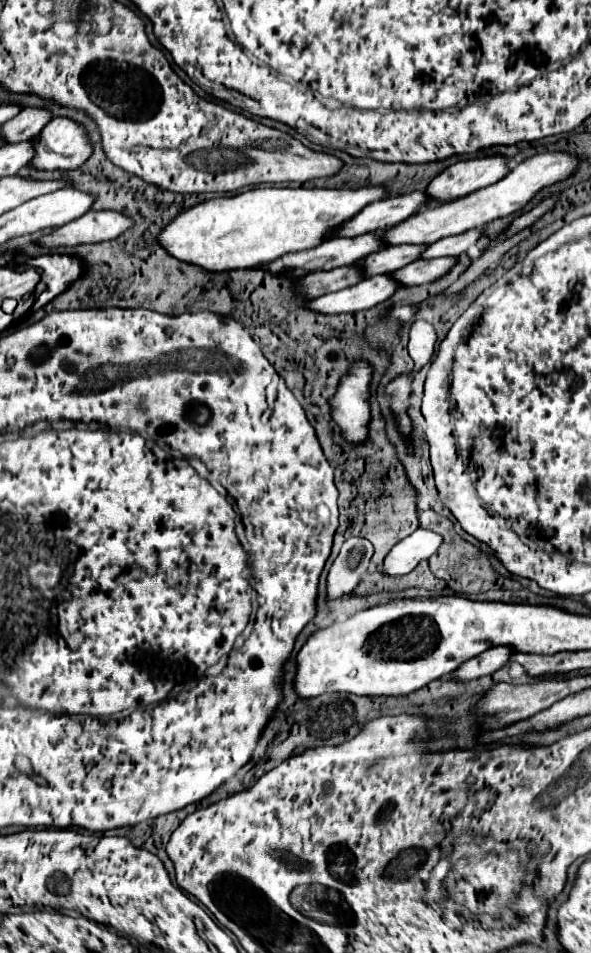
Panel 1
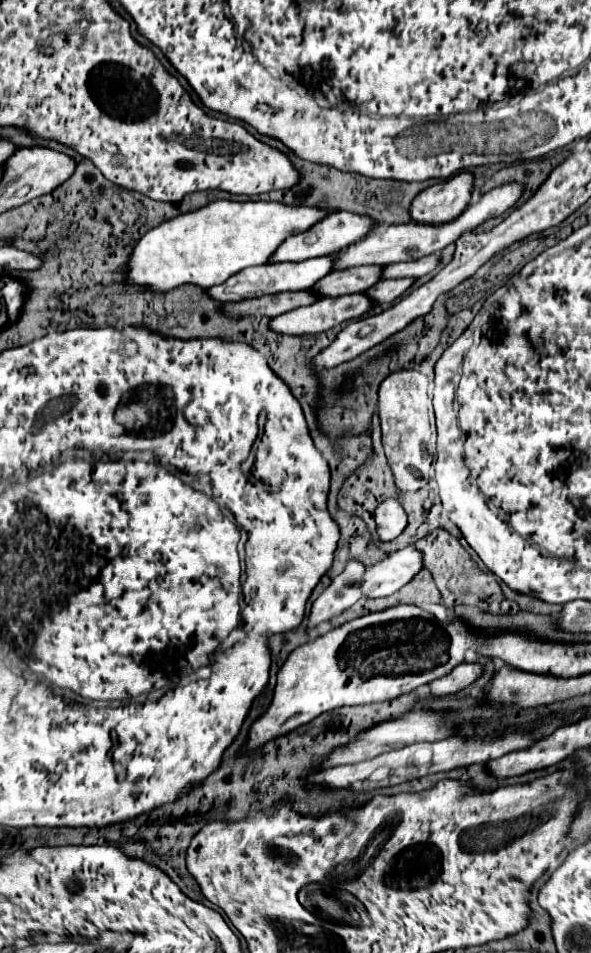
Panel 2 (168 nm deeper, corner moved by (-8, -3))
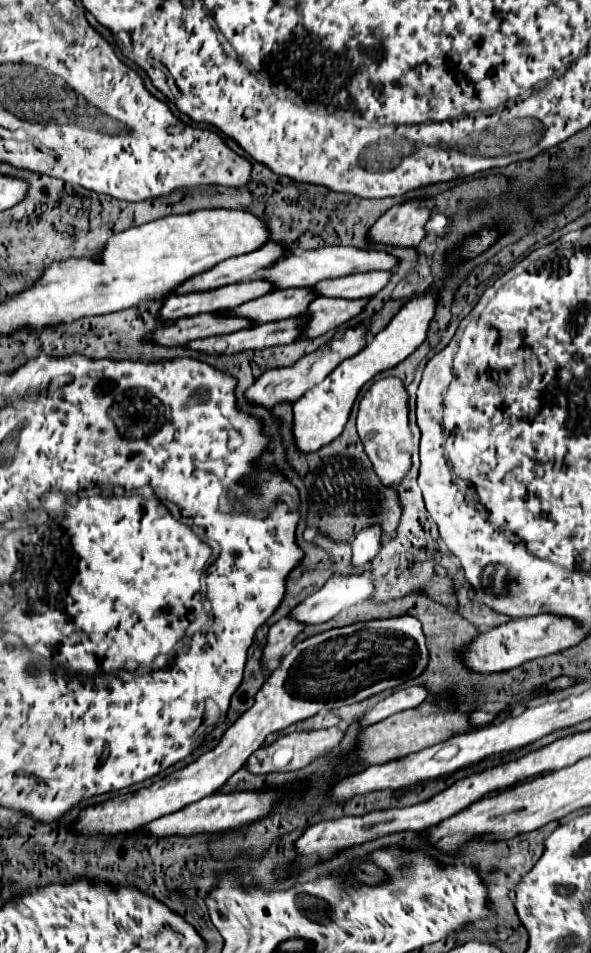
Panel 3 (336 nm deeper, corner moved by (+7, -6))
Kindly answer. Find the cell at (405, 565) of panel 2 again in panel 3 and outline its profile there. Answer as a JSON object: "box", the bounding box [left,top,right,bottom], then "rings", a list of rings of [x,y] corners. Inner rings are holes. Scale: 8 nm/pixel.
{"box":[288,573,374,625],"rings":[[[370,573],[332,577],[318,593],[306,597],[300,605],[296,605],[288,617],[302,625],[324,623],[338,615],[342,609],[366,601],[372,589],[374,585]]]}

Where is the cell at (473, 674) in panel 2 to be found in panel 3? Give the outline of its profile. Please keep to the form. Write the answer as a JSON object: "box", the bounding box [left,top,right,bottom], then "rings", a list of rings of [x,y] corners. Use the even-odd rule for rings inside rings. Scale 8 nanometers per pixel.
{"box":[356,687,428,727],"rings":[[[406,687],[406,689],[398,689],[394,691],[390,697],[386,697],[384,701],[376,703],[374,707],[370,707],[364,715],[360,715],[356,721],[366,727],[372,725],[376,721],[382,721],[384,717],[390,717],[394,713],[400,713],[404,709],[414,709],[418,707],[424,699],[428,697],[428,691],[424,687]]]}

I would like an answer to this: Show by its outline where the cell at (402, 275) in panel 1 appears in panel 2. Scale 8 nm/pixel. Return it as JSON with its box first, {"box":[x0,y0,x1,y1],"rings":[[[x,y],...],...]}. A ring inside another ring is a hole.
{"box":[365,278,415,304],"rings":[[[395,278],[395,280],[379,280],[375,286],[365,290],[365,294],[375,302],[375,304],[391,304],[397,300],[401,294],[405,294],[413,286],[415,278]]]}

